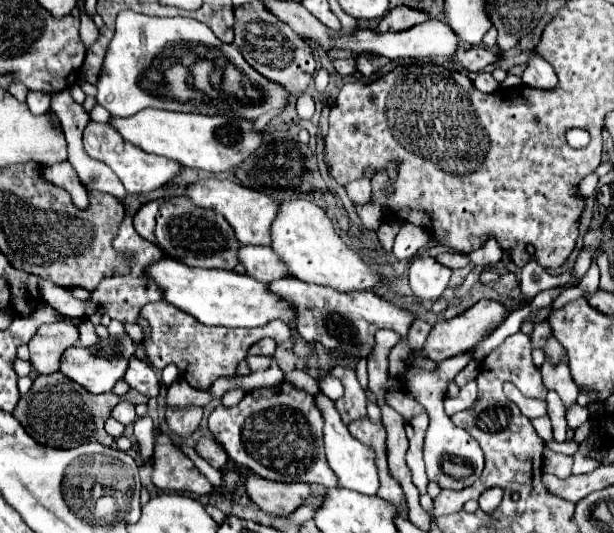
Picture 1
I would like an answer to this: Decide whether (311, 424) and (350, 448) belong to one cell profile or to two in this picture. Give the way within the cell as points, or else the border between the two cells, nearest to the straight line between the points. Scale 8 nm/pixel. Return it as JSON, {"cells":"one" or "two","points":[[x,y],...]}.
{"cells":"two","points":[[315,396],[324,418],[323,440],[328,465],[330,465],[336,477],[338,477],[339,486]]}

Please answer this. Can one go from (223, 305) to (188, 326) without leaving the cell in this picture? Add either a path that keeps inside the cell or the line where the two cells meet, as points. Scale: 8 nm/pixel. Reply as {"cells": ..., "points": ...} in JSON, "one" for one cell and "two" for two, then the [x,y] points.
{"cells":"two","points":[[164,300],[185,311],[188,315],[195,317],[200,323],[214,327],[262,328],[276,320]]}

